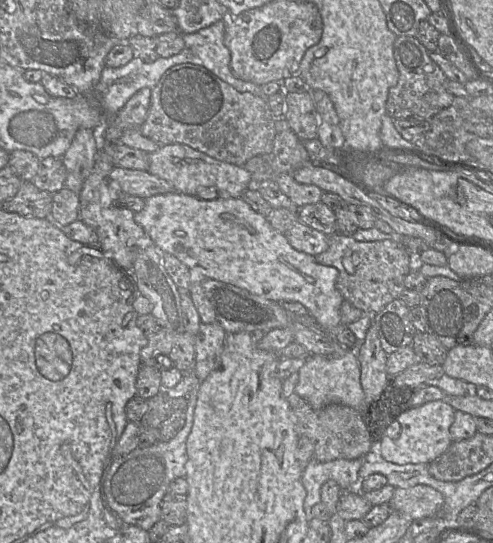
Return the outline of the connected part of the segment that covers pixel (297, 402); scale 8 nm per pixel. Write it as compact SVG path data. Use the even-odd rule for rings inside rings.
M293 373L282 381L282 393L294 417L295 429L299 436L308 437L314 445L313 458L319 462L336 459L354 460L363 458L372 449L372 442L366 425L358 411L341 404L330 404L322 409L312 408L295 392L298 373Z

